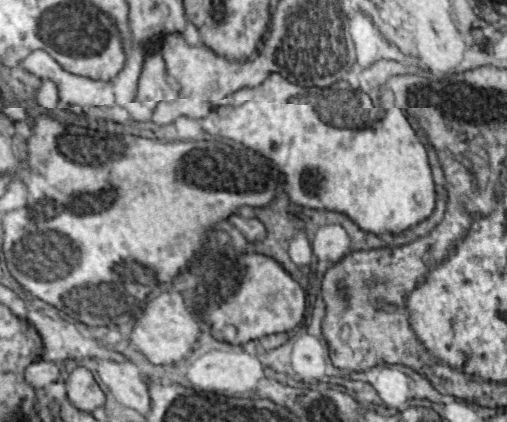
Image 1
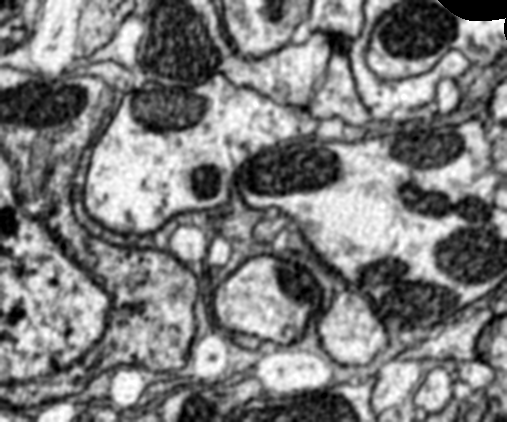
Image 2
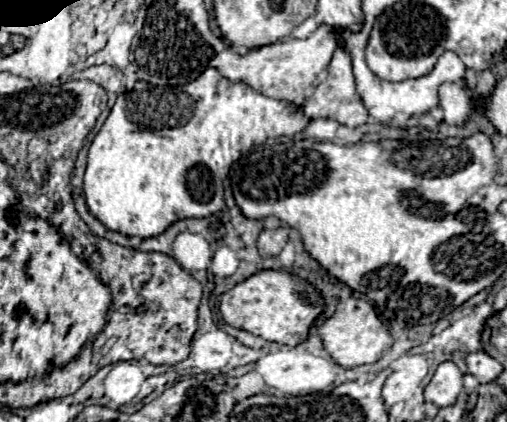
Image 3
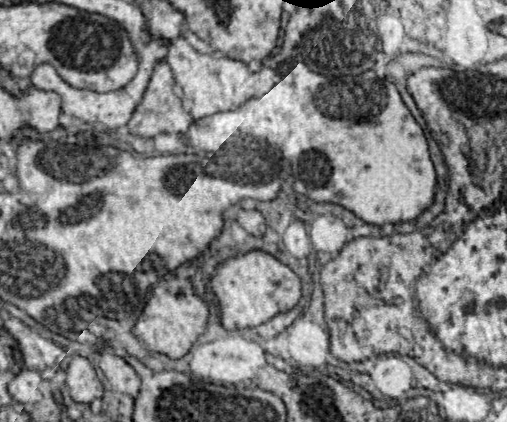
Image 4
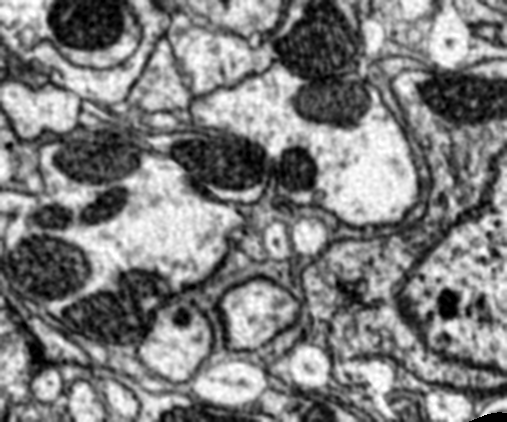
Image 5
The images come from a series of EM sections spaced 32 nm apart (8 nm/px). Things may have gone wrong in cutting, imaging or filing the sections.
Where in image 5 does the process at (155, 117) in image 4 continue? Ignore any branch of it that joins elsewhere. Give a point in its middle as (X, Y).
(160, 88)

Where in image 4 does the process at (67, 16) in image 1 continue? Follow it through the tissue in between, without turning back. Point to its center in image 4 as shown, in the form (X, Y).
(93, 52)

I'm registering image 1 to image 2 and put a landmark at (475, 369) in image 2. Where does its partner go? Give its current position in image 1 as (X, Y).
(44, 369)

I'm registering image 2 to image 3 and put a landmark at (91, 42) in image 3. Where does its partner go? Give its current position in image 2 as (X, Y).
(95, 39)

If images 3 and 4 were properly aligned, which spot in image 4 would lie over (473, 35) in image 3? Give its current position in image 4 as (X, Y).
(18, 46)

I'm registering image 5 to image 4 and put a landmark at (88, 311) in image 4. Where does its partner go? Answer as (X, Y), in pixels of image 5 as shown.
(107, 310)

